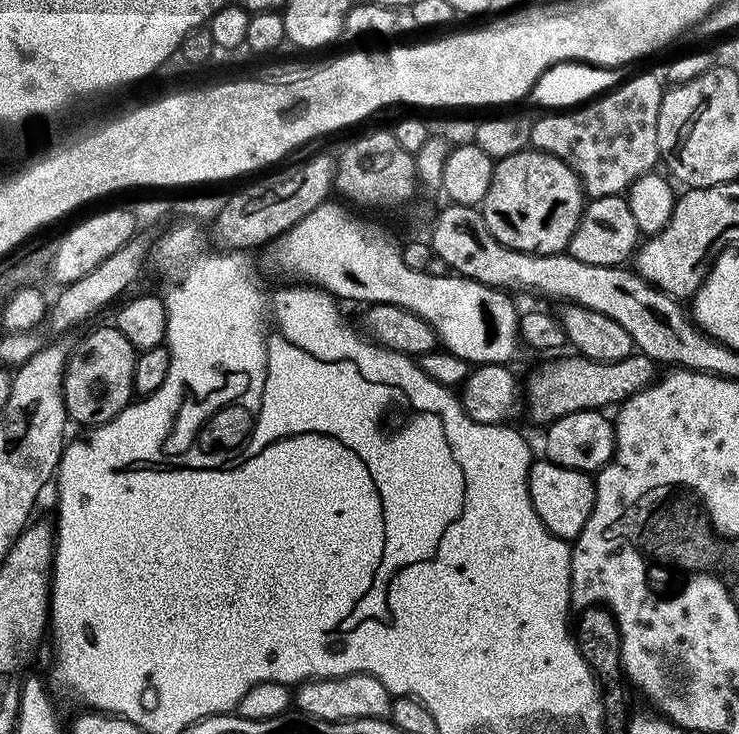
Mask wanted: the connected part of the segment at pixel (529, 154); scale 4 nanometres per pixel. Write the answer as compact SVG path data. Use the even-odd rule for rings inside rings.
M525 150L495 161L482 211L490 234L507 248L555 256L567 249L585 203L584 185L572 167L548 152Z

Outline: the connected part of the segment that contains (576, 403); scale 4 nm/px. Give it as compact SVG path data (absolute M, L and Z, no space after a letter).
M638 351L609 364L594 362L579 354L571 355L545 359L548 361L541 368L536 368L529 374L528 385L523 385L522 396L526 404L528 400L528 416L534 423L547 426L566 414L604 410L607 409L607 404L619 405L651 384L658 376L656 361Z

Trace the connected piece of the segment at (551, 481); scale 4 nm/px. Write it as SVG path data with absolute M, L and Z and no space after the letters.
M540 458L528 471L528 493L532 509L538 518L559 540L575 541L576 535L584 529L592 516L596 504L596 485L593 477L586 472L579 472L566 466L558 466L550 459Z

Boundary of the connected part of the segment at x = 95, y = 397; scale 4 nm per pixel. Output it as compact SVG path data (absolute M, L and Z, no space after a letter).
M114 326L96 328L84 341L75 345L74 351L68 358L68 367L64 370L64 405L68 411L69 421L80 424L99 426L112 420L123 408L128 407L134 396L134 366L138 355L137 348L132 345Z

